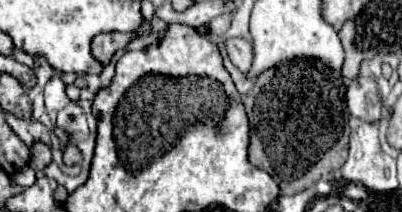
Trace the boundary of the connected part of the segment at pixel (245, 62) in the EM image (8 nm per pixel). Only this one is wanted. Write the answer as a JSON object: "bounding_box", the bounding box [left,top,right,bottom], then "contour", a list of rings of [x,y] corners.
{"bounding_box":[226,39,252,73],"contour":[[[234,39],[234,41],[226,41],[226,53],[230,57],[230,61],[242,71],[248,73],[250,65],[252,65],[252,43],[244,41],[244,39]]]}

